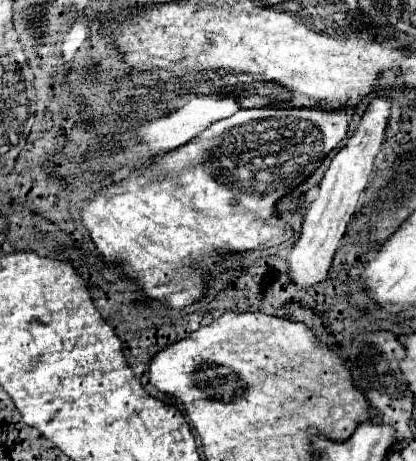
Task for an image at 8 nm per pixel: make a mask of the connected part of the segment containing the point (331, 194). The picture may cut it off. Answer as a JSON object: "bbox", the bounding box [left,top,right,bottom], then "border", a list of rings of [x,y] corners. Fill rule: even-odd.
{"bbox":[287,95,391,287],"border":[[[377,95],[369,101],[355,133],[347,139],[347,145],[337,151],[337,155],[331,159],[331,165],[319,185],[319,197],[309,205],[309,211],[303,219],[303,229],[299,239],[295,241],[287,263],[289,263],[289,275],[295,279],[297,285],[301,287],[311,287],[315,283],[325,281],[331,259],[335,251],[339,249],[339,241],[355,215],[363,191],[367,187],[371,169],[373,169],[373,159],[379,153],[379,147],[385,139],[385,129],[389,123],[389,113],[391,113],[391,97],[389,95]]]}

